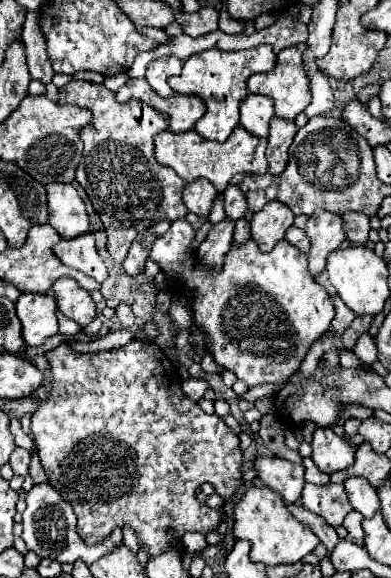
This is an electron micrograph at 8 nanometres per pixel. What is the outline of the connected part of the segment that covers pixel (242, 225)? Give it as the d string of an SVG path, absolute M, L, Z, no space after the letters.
M243 217L243 219L239 219L237 223L235 223L235 235L233 235L233 239L237 241L237 243L243 243L245 239L249 239L249 221Z

